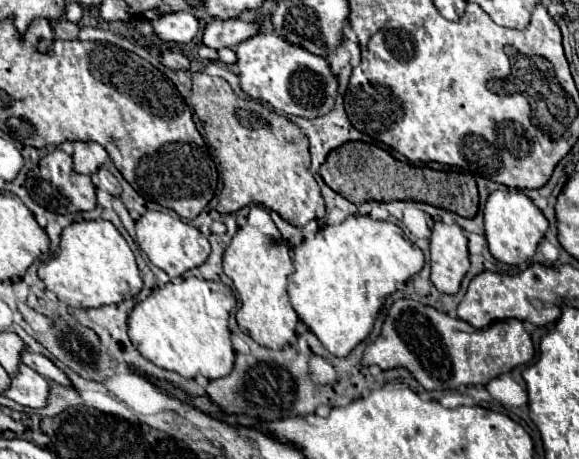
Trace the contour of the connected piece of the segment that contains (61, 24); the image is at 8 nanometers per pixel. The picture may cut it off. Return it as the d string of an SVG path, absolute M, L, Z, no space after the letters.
M58 18L54 22L54 36L60 38L60 40L76 40L78 38L78 32L80 32L80 24L72 24L64 18Z

